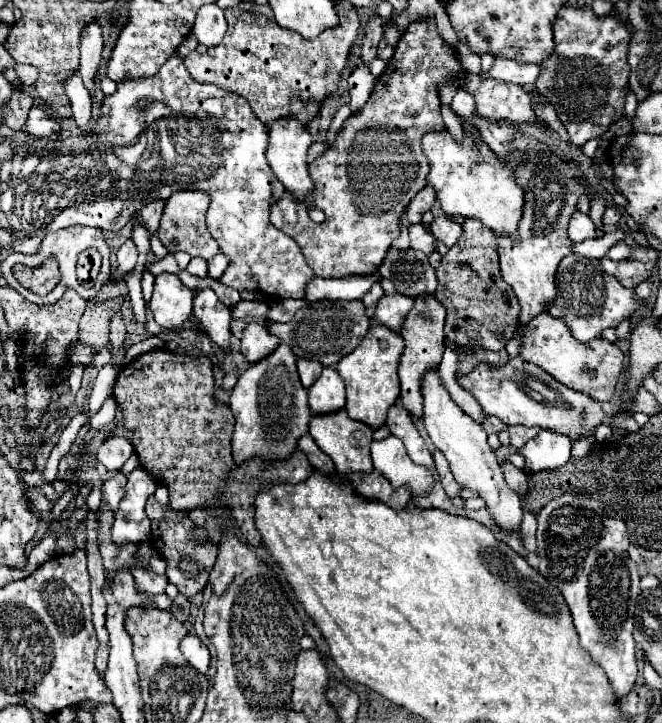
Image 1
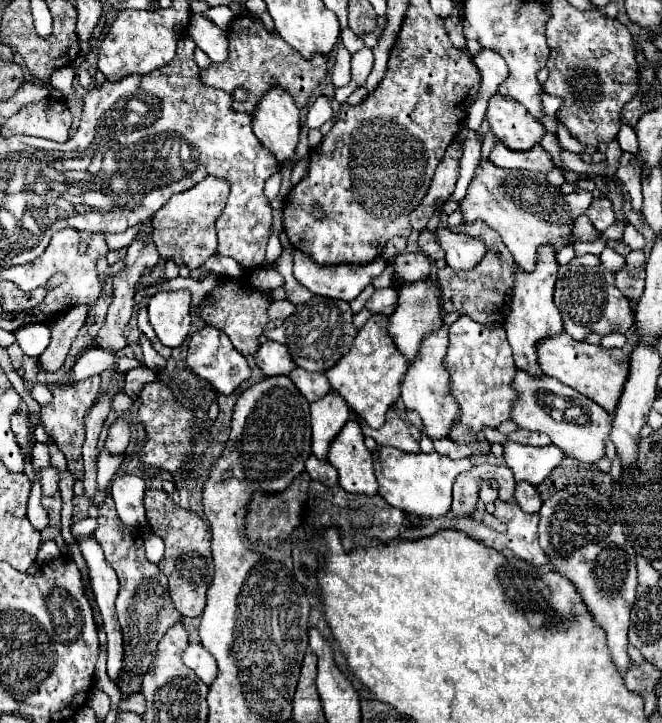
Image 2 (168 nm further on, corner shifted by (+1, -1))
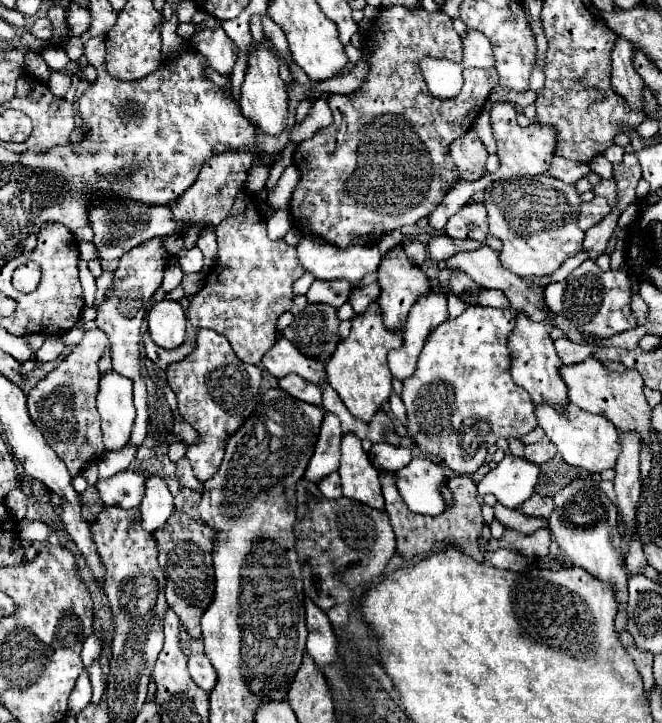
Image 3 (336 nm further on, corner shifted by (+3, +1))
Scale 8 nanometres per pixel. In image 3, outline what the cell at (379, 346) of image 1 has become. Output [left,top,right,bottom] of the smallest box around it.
[325,304,403,420]

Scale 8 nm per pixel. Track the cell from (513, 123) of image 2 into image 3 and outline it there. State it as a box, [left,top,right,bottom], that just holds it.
[491,102,557,182]

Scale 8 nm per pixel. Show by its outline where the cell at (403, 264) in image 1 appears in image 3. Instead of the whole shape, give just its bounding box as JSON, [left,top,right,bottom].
[405,240,427,266]

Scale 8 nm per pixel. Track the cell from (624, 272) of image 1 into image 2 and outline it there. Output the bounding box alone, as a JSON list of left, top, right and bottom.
[615,266,645,300]

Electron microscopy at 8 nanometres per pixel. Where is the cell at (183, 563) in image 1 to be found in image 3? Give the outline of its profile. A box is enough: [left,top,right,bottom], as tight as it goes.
[155,510,215,638]

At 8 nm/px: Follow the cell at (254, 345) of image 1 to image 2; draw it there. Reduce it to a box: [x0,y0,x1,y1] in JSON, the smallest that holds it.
[253,340,295,376]

